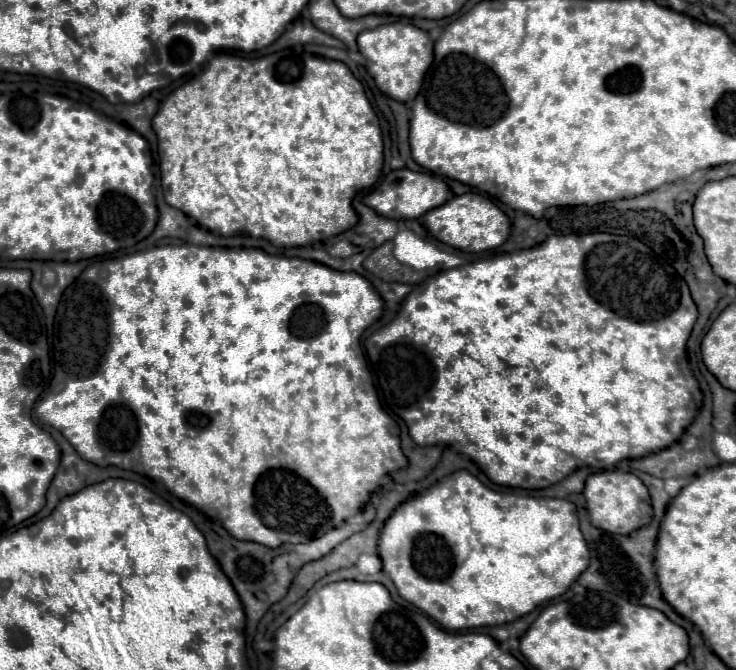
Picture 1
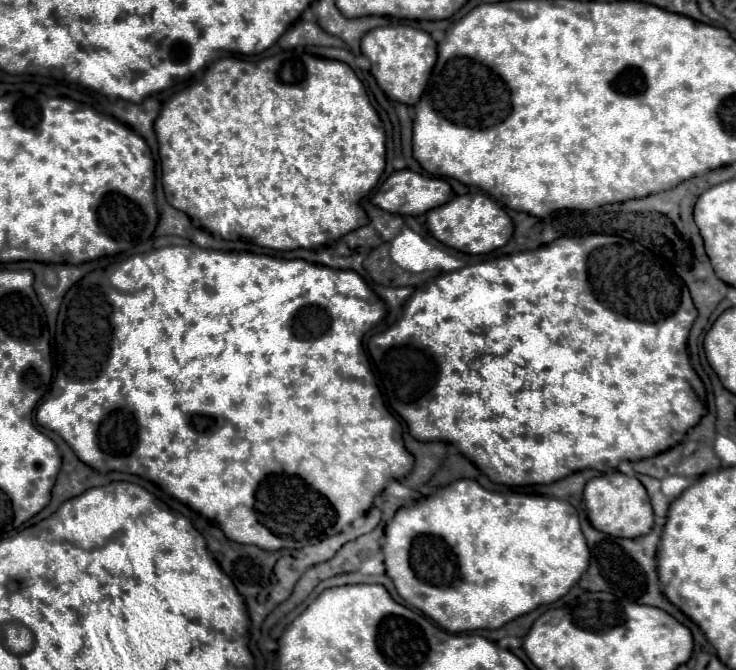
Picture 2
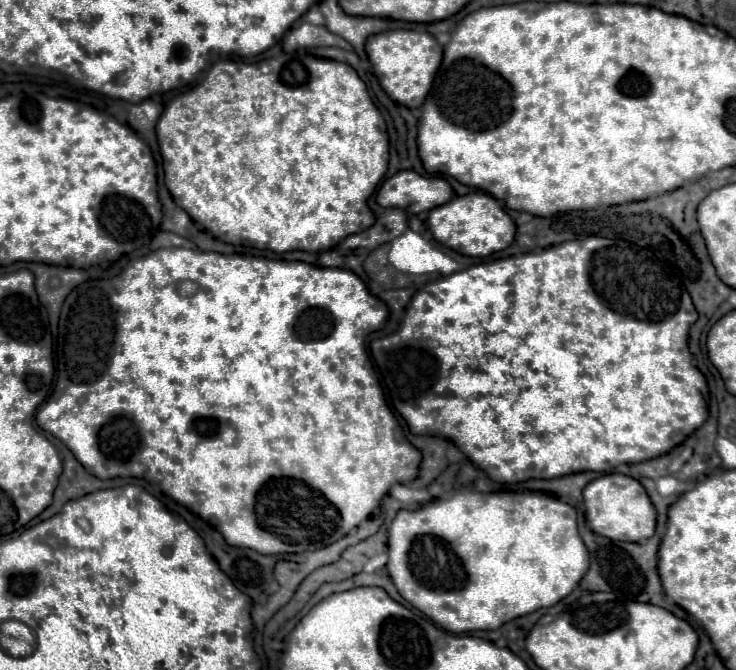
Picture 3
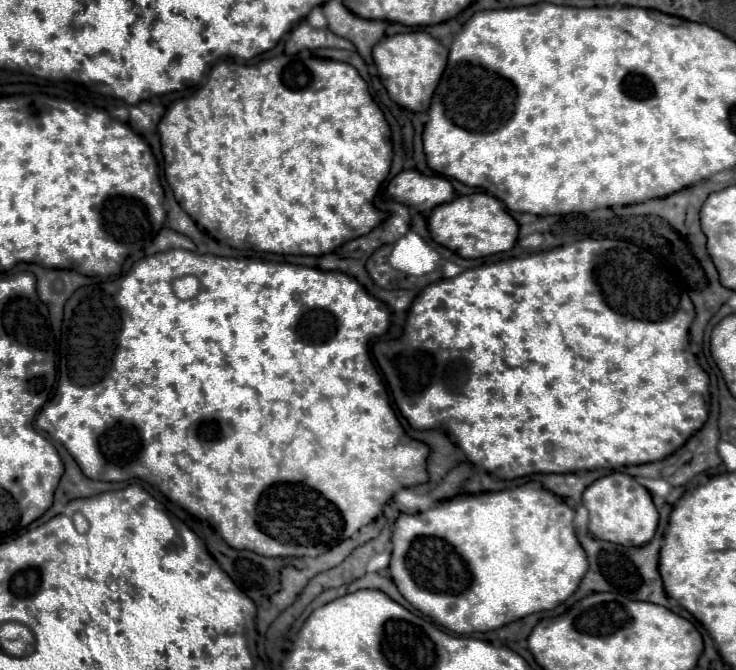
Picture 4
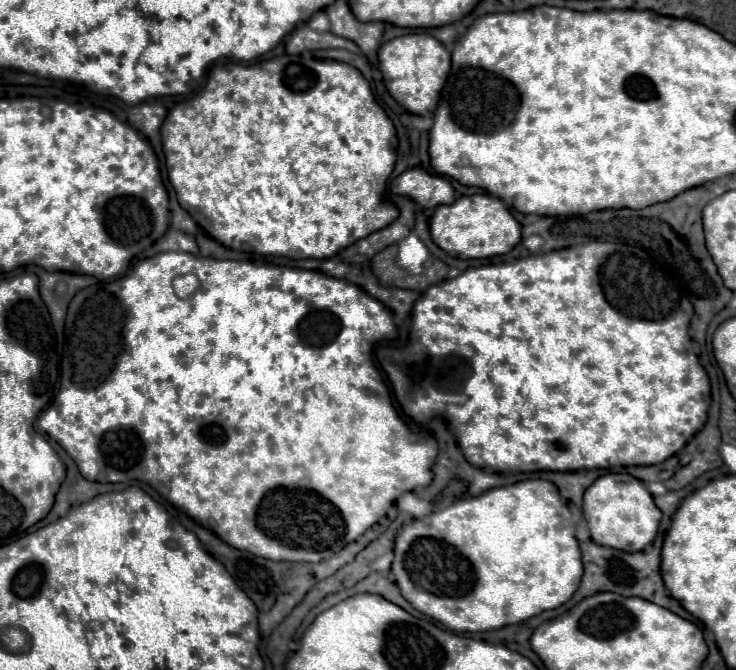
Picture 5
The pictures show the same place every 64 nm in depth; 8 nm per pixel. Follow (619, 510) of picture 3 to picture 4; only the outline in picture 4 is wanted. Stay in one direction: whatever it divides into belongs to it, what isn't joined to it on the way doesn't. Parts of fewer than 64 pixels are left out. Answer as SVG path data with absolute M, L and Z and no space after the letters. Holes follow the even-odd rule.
M622 472L606 474L594 480L582 496L584 506L588 508L588 530L594 538L608 540L622 546L642 546L652 540L658 526L658 510L652 502L650 492L640 486L632 476Z

